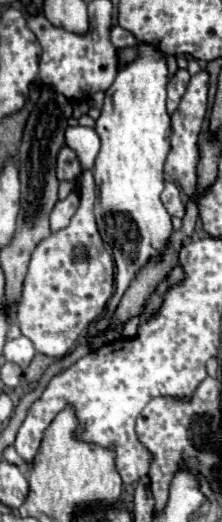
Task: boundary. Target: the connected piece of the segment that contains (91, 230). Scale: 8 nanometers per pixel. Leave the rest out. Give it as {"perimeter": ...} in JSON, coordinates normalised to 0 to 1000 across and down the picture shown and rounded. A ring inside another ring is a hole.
{"perimeter":[[[396,326],[360,345],[360,398],[315,429],[189,460],[126,506],[99,567],[81,575],[72,621],[144,651],[162,674],[279,686],[315,674],[396,625],[441,613],[514,559],[514,498],[477,483],[423,421],[423,341]]]}

